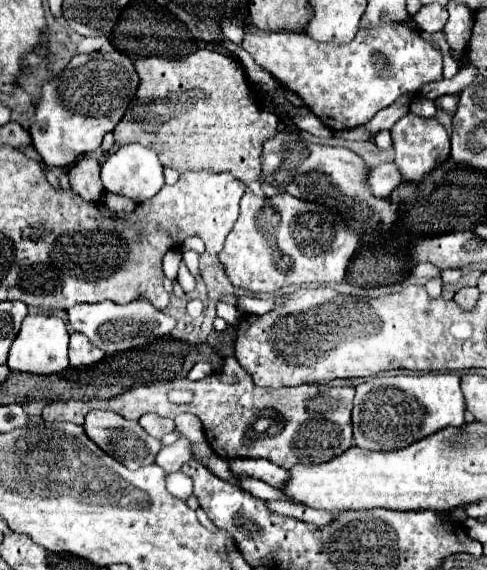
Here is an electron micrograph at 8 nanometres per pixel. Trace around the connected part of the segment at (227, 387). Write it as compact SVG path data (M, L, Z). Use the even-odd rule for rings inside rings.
M234 356L224 358L220 372L192 382L188 378L172 382L154 382L140 385L134 390L122 392L110 400L60 400L50 402L42 410L42 418L48 422L72 422L82 424L90 410L114 410L126 420L138 420L142 414L156 412L160 416L176 418L182 412L196 414L206 432L210 448L220 458L264 458L286 470L294 464L322 464L340 456L352 446L352 398L354 388L332 388L320 384L302 384L296 388L258 388L252 384L248 372L244 372ZM184 388L194 394L188 404L174 404L168 400L168 390Z

